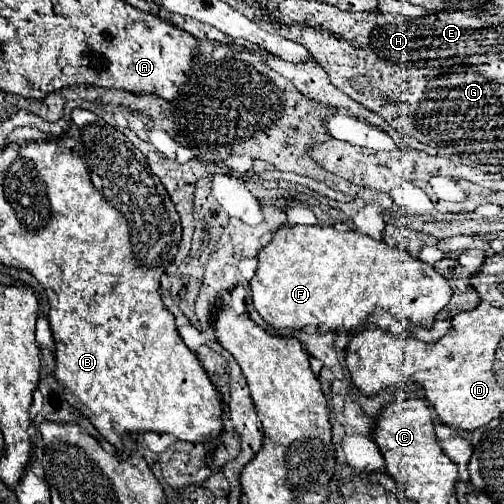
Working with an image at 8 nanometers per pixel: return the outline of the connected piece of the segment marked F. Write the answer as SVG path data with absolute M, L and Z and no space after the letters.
M281 226L271 242L259 250L257 258L257 274L249 280L253 306L259 316L277 330L305 328L311 324L325 326L333 332L351 332L367 322L373 308L385 308L399 318L409 318L413 324L429 328L435 322L435 314L443 310L453 296L451 286L433 266L357 230L339 232L333 226Z

